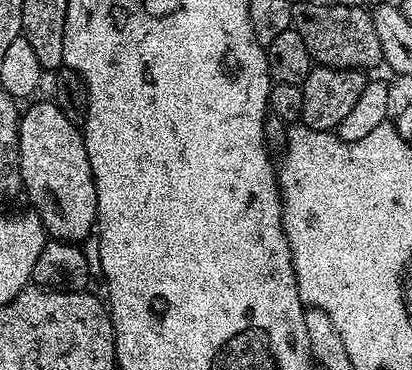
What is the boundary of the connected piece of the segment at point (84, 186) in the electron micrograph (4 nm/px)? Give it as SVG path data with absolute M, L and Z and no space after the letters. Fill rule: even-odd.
M33 101L24 108L19 125L19 157L21 158L21 186L29 194L32 210L43 221L46 232L57 241L82 241L94 234L97 225L97 198L91 161L87 157L85 137L80 126L72 124L53 102Z

